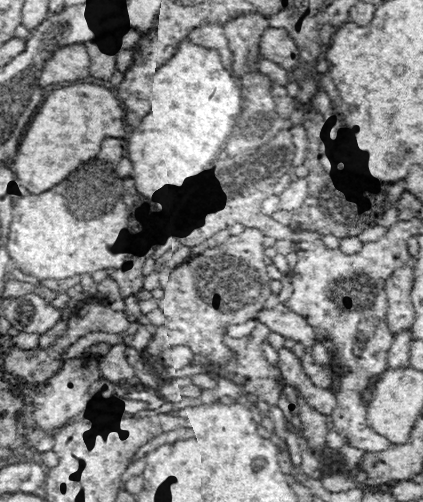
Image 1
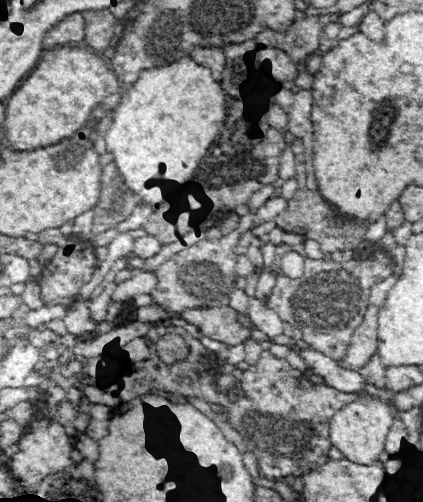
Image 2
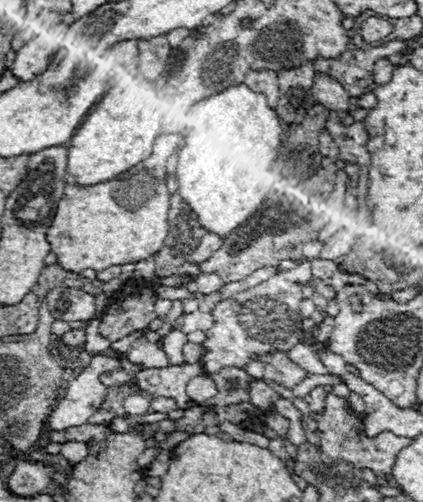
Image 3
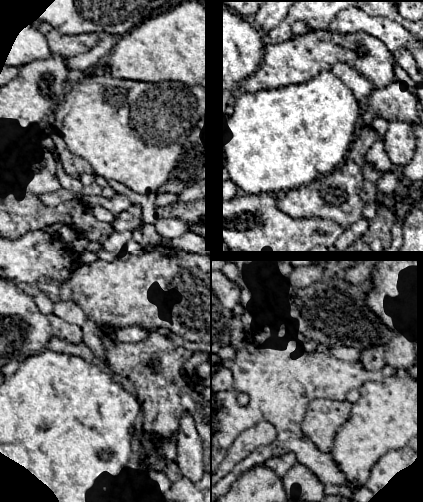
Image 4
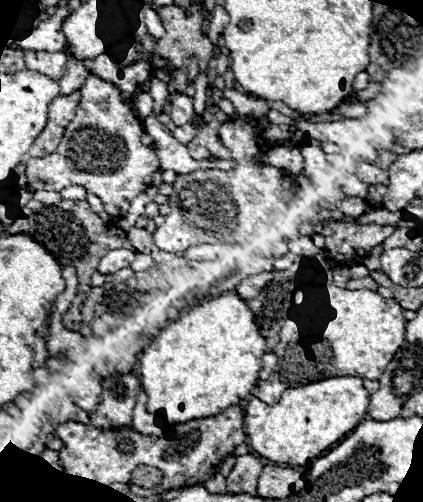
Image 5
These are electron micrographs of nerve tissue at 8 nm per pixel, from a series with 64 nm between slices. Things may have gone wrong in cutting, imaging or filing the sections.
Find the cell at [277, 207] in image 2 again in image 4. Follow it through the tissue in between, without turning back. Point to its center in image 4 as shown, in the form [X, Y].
[303, 278]

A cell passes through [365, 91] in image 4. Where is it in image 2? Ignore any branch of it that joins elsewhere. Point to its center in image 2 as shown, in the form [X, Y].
[213, 59]

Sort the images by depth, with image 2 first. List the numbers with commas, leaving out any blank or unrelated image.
2, 3, 5, 1, 4

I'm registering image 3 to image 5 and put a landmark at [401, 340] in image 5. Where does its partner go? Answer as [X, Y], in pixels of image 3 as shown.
[52, 232]

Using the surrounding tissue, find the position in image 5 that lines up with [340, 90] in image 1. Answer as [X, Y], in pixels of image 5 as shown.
[31, 344]

